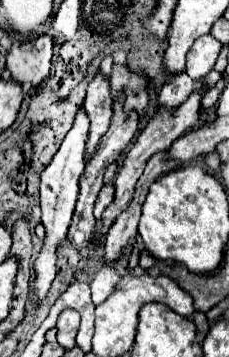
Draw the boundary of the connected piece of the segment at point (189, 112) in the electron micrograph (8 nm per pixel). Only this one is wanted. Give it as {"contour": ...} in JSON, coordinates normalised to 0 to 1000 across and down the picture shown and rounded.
{"contour":[[[878,246],[878,258],[843,258],[843,269],[825,269],[825,280],[808,280],[808,291],[773,297],[755,314],[721,308],[721,303],[694,303],[686,319],[651,336],[651,347],[633,353],[633,364],[598,381],[598,392],[581,398],[581,409],[555,420],[546,431],[546,448],[537,459],[520,465],[520,487],[511,487],[511,504],[502,504],[502,560],[476,571],[476,583],[450,594],[450,639],[424,639],[415,655],[406,655],[406,678],[432,678],[432,655],[467,650],[476,633],[493,627],[493,616],[555,583],[555,571],[581,560],[581,538],[590,538],[590,515],[607,504],[607,493],[624,487],[633,476],[633,459],[642,448],[686,431],[686,426],[721,426],[738,420],[738,409],[790,387],[799,375],[817,375],[825,364],[860,359],[869,342],[878,342],[878,280],[886,280],[886,263],[904,258],[913,246]]]}

